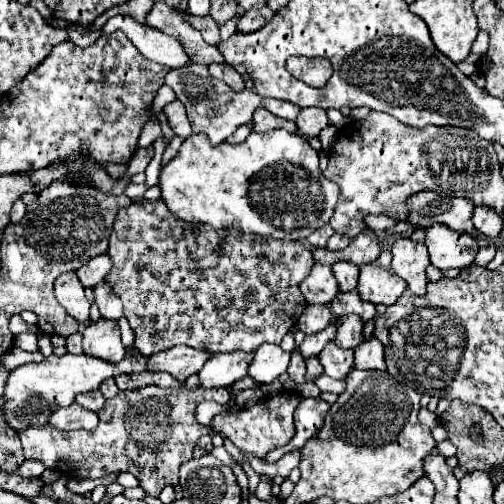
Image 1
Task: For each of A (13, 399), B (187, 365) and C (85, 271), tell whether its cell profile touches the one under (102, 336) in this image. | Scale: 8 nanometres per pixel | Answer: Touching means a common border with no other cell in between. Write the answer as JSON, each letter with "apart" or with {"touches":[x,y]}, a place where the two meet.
{"A":{"touches":[105,360]},"B":"apart","C":"apart"}

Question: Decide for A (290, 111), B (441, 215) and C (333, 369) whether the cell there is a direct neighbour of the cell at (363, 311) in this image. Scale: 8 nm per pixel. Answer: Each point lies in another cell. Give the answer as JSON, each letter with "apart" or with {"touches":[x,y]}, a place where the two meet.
{"A":"apart","B":"apart","C":"apart"}

